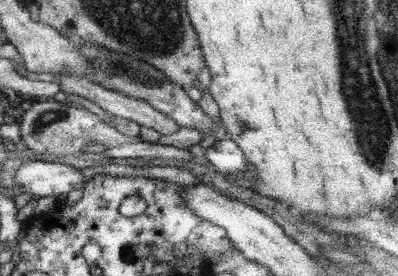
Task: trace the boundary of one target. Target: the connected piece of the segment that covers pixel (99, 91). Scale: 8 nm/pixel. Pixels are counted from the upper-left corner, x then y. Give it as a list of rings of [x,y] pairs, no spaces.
[[[56,73],[55,76],[60,82],[62,92],[83,96],[109,114],[135,120],[140,126],[148,126],[162,135],[174,134],[181,127],[168,114],[156,110],[144,100],[127,97],[80,75]]]

